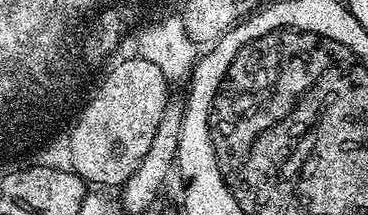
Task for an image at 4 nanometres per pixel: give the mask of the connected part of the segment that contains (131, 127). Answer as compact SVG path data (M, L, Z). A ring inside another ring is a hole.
M151 61L126 63L110 76L109 83L102 88L101 96L93 103L89 111L85 112L85 118L81 126L77 127L73 137L74 166L71 168L86 184L98 183L101 187L120 188L139 169L143 157L147 157L147 149L151 146L151 140L155 138L155 129L159 129L159 121L163 118L163 109L171 101L169 95L170 76L159 65L151 65Z

